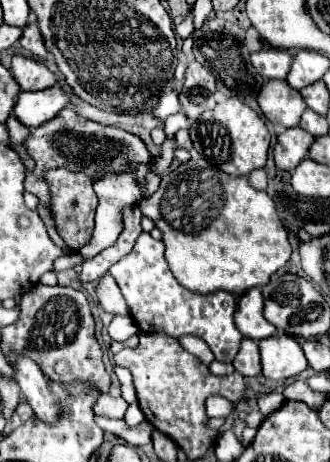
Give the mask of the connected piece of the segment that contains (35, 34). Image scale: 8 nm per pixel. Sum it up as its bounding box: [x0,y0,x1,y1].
[19,25,47,61]

